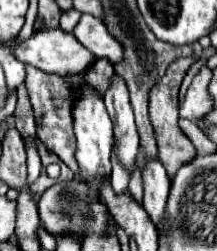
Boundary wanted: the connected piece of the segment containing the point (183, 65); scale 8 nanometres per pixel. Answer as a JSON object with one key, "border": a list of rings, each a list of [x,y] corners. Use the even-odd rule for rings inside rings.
{"border":[[[181,57],[177,61],[173,61],[165,73],[165,77],[151,89],[151,99],[149,99],[149,119],[151,119],[151,125],[155,129],[155,139],[157,139],[157,147],[159,147],[159,161],[165,165],[165,171],[169,175],[169,179],[175,177],[177,169],[181,169],[181,165],[189,163],[195,159],[195,147],[193,143],[189,141],[189,137],[179,129],[177,125],[177,119],[179,119],[179,113],[177,113],[177,105],[179,105],[179,87],[181,87],[181,81],[187,73],[187,69],[195,63],[195,57]]]}

